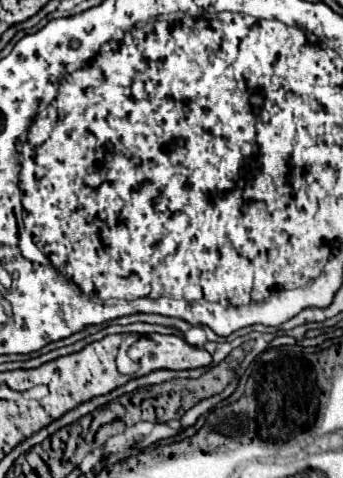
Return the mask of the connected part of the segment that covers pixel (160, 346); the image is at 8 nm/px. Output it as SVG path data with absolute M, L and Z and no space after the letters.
M175 335L141 337L137 343L129 347L129 357L135 363L139 363L137 377L157 369L183 371L183 369L209 367L213 361L205 349L191 347Z

